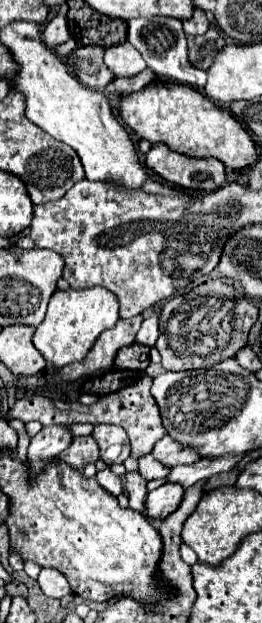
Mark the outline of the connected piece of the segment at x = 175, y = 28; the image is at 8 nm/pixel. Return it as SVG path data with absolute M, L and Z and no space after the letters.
M153 16L153 18L131 18L127 22L127 40L141 52L147 66L159 76L167 78L177 84L187 84L197 88L199 92L205 88L207 72L197 70L187 60L187 40L185 32L181 28L181 20L177 18L165 18L165 16Z

